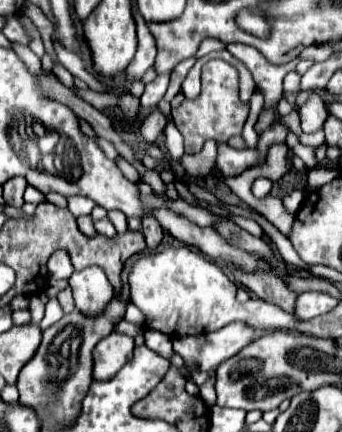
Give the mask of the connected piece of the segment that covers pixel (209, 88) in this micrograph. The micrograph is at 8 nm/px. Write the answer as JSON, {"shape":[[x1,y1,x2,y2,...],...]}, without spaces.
{"shape":[[209,60,203,66,203,90,199,98,185,100,177,110,173,110,173,120,185,138,185,154,201,152,207,138,217,142,227,142,233,134,241,134,247,120,249,106,239,100,239,72,223,60]]}

